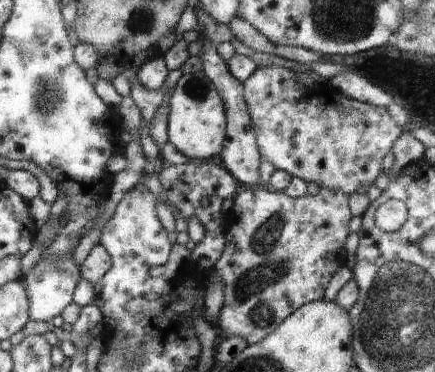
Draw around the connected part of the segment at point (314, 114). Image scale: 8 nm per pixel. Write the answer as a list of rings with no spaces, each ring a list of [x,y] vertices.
[[[257,68],[242,84],[261,160],[269,161],[275,170],[283,170],[292,177],[300,177],[307,183],[317,183],[319,187],[331,191],[341,191],[350,196],[373,185],[383,171],[383,157],[391,151],[391,146],[403,132],[402,127],[391,119],[387,108],[349,99],[335,89],[320,94],[317,87],[305,87],[297,79],[296,72],[289,68]]]

